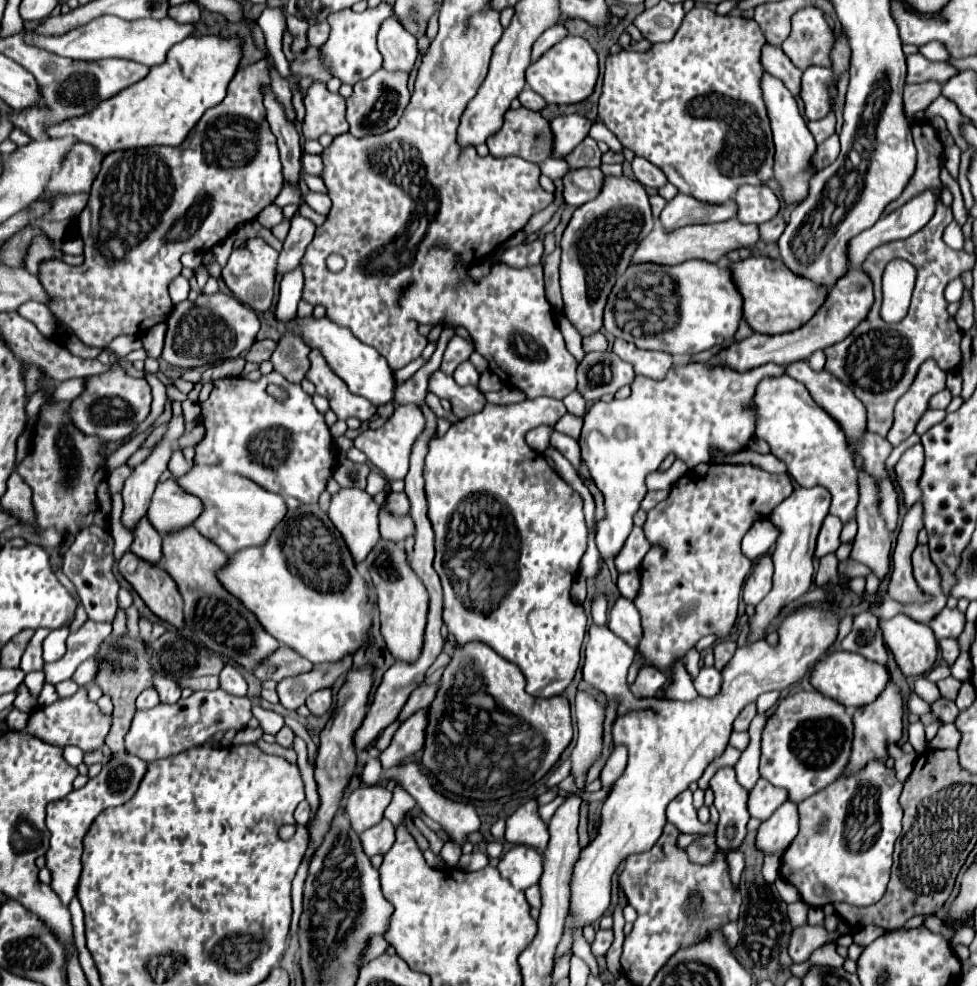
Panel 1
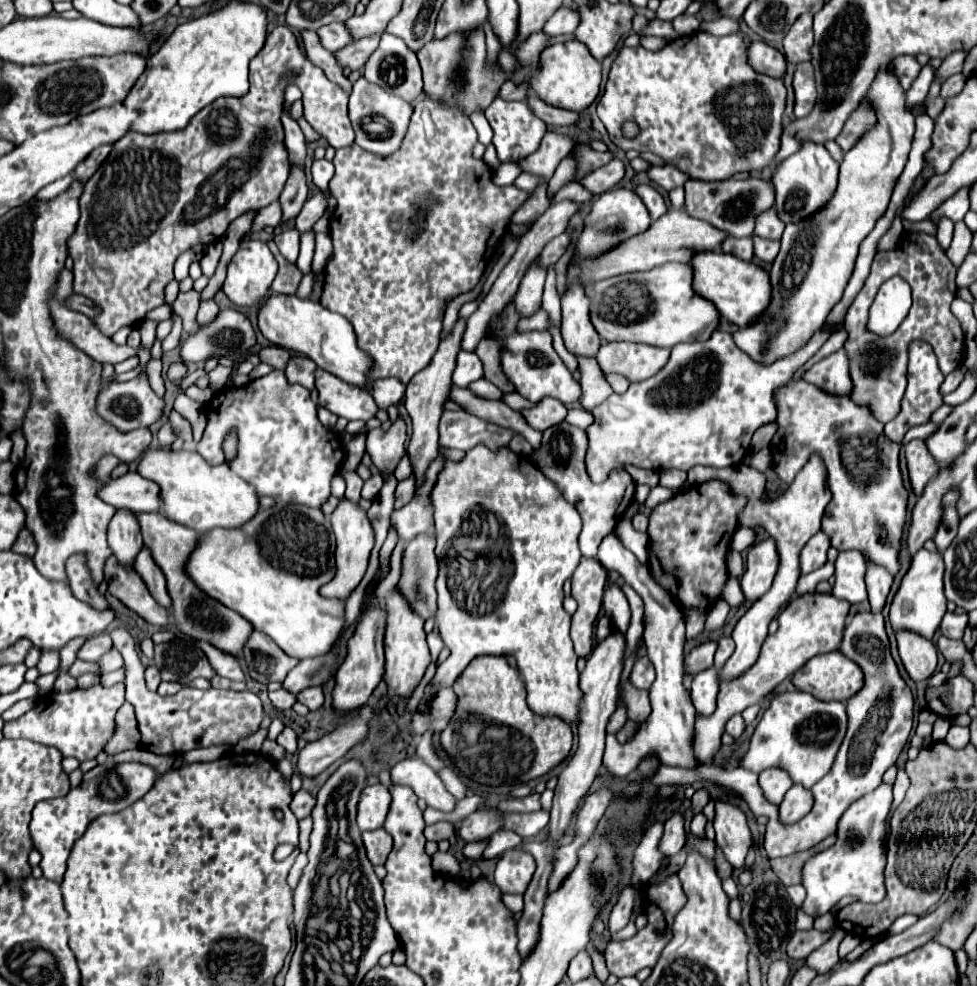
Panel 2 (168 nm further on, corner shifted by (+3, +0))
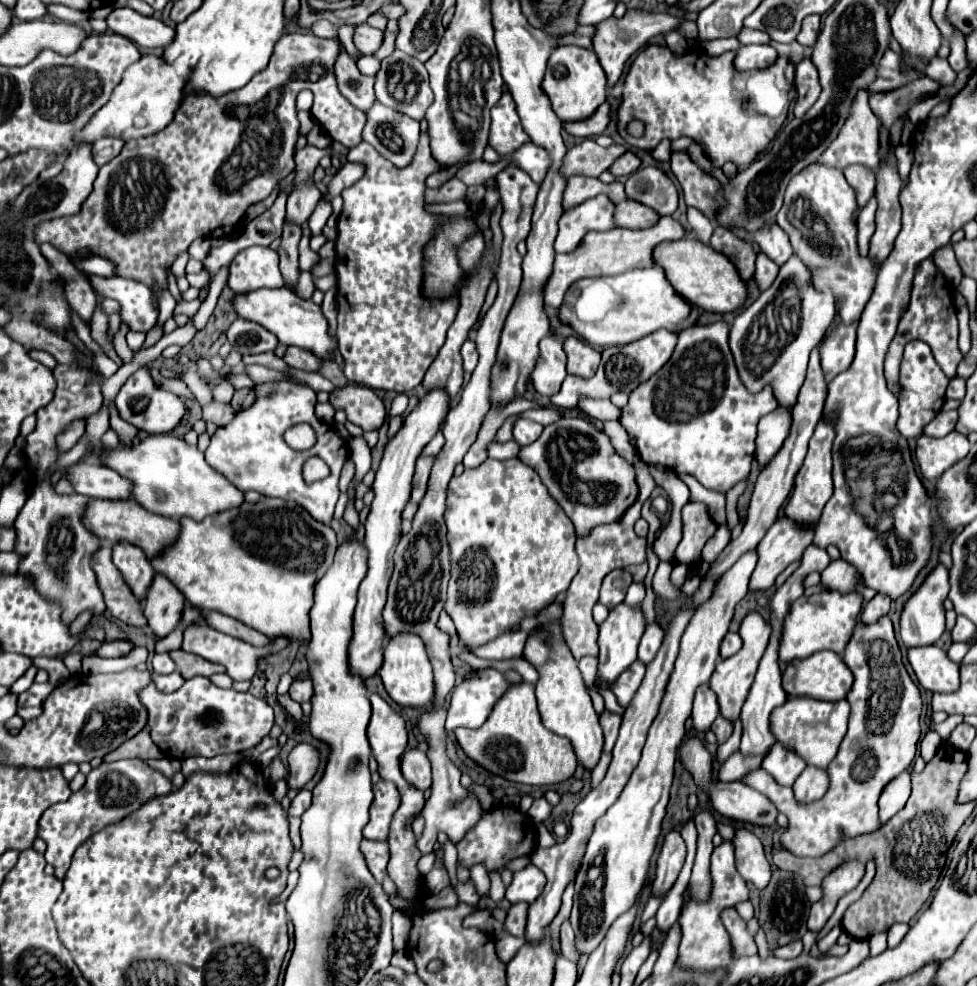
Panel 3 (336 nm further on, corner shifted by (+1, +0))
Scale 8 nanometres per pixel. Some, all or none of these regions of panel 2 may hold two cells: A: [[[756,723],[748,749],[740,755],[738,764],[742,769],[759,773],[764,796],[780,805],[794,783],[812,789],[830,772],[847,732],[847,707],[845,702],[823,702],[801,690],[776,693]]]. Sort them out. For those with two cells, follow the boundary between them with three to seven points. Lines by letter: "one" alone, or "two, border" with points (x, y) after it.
A: two, border (759, 773), (765, 767), (779, 766), (795, 782)

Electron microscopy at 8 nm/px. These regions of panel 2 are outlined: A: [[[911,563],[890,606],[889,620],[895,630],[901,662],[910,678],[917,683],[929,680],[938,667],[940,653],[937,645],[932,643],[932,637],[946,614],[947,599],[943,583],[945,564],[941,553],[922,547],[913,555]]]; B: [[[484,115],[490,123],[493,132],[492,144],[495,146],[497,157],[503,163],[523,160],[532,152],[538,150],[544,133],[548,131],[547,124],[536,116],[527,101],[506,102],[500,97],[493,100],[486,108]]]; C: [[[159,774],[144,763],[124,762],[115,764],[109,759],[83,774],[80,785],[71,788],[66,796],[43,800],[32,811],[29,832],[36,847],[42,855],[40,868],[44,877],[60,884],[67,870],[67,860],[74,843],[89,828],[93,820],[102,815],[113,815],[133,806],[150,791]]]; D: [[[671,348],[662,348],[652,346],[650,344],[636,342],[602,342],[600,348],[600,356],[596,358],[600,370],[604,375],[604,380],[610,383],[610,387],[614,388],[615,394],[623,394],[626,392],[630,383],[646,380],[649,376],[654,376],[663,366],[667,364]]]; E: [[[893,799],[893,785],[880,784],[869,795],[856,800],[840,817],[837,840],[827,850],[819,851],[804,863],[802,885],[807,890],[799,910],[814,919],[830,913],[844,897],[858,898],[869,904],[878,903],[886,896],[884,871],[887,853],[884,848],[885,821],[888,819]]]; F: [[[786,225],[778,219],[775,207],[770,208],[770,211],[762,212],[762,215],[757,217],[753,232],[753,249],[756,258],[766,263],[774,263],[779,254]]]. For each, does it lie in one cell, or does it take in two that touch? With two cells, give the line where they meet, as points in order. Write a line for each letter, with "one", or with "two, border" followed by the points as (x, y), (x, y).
A: two, border (895, 631), (914, 631), (931, 641)
B: one
C: one
D: two, border (604, 376), (613, 373), (620, 374), (629, 383)
E: one
F: two, border (753, 236), (757, 235), (780, 241)

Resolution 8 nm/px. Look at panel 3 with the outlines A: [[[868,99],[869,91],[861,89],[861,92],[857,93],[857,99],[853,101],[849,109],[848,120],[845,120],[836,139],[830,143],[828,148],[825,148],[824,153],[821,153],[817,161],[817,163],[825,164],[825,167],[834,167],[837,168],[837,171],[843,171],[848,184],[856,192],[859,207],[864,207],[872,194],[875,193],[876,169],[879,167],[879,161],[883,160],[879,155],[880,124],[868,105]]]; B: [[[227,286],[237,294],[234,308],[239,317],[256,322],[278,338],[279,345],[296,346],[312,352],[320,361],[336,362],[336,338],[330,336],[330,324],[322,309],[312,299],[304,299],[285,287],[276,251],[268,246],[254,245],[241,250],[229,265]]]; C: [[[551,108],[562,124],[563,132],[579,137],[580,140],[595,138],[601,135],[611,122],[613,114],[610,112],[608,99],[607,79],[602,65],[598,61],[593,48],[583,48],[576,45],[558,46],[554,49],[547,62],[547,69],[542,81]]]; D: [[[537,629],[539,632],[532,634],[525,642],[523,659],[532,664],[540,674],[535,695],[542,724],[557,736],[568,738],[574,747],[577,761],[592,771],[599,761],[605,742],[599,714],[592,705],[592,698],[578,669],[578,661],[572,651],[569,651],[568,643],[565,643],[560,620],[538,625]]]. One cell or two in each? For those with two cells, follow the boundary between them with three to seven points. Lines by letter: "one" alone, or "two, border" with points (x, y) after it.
A: two, border (875, 169), (863, 164), (851, 163), (843, 170)
B: two, border (284, 287), (264, 287), (237, 295)
C: two, border (605, 102), (586, 118), (561, 121)
D: one

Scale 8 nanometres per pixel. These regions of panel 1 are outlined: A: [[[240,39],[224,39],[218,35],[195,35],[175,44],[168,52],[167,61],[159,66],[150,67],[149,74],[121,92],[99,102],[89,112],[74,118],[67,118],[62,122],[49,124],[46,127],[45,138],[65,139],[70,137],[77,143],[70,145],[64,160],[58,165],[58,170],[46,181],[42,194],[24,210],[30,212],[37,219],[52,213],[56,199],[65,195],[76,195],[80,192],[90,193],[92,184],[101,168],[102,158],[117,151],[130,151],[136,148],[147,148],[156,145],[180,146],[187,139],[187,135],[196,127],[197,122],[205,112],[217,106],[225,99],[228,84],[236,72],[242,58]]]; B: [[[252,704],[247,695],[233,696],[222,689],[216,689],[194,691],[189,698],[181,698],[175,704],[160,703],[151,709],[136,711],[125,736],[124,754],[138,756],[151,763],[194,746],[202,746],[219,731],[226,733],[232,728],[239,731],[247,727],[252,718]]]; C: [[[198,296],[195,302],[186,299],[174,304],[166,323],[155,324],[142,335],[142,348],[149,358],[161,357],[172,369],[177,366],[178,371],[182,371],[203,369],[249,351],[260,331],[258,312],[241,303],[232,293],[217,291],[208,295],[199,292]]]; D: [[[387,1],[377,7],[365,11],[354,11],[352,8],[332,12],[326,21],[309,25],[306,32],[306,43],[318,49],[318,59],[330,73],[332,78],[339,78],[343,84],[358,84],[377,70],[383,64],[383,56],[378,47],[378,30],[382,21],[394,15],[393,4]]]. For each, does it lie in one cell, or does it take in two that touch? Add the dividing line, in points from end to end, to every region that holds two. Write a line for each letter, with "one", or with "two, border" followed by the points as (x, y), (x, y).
A: two, border (77, 141), (87, 143), (103, 156)
B: one
C: two, border (166, 323), (163, 340), (160, 356)
D: two, border (326, 20), (329, 24), (329, 35), (317, 48)

